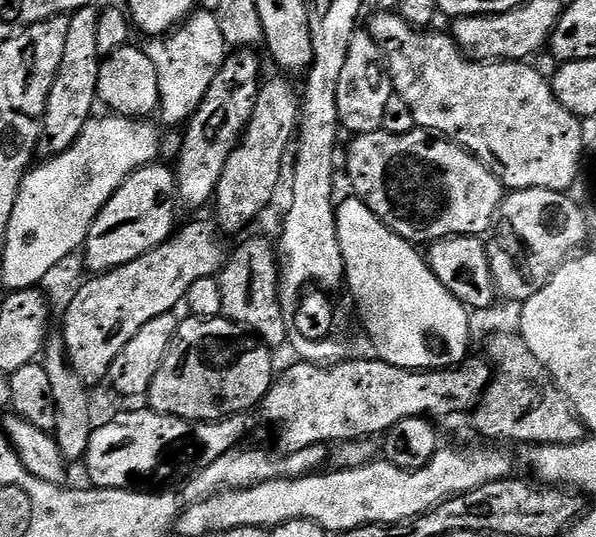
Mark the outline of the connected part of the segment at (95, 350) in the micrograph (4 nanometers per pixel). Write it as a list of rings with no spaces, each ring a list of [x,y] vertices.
[[[195,219],[188,227],[182,227],[180,226],[171,238],[154,247],[149,253],[137,257],[135,261],[129,261],[112,271],[92,274],[84,278],[79,285],[68,311],[61,317],[61,338],[67,350],[67,359],[80,383],[92,385],[91,383],[104,382],[107,379],[107,371],[113,365],[113,357],[117,357],[117,353],[121,353],[121,349],[129,345],[129,340],[136,335],[137,329],[141,329],[141,325],[153,321],[153,317],[172,314],[176,310],[175,306],[186,300],[191,285],[202,278],[218,276],[222,271],[225,264],[222,243],[224,240],[216,224]]]

